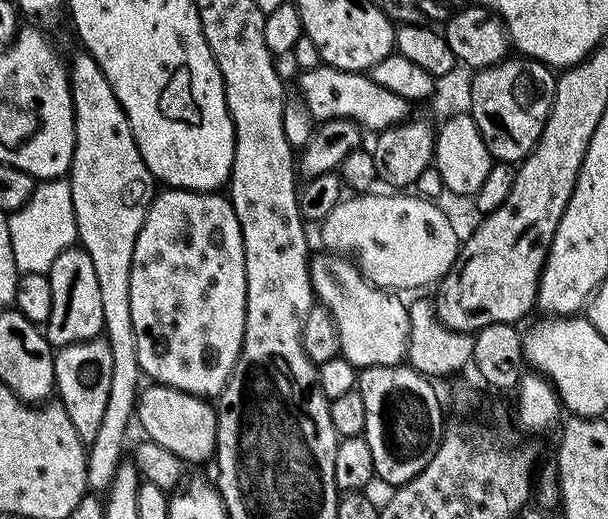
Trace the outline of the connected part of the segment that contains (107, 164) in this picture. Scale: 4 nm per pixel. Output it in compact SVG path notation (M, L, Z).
M78 50L68 60L70 93L74 103L74 153L70 163L68 179L72 190L72 210L76 214L77 243L92 258L96 278L100 285L100 303L104 309L104 339L112 350L112 390L108 390L108 406L104 410L104 422L96 438L89 441L86 454L86 483L91 489L109 488L118 465L123 463L122 447L126 444L126 431L130 420L135 419L140 387L138 379L144 373L136 358L136 330L132 330L132 302L130 301L130 275L132 274L132 250L136 250L136 238L140 226L150 209L156 195L156 181L148 170L144 158L134 141L132 126L116 98L100 66L84 50Z

